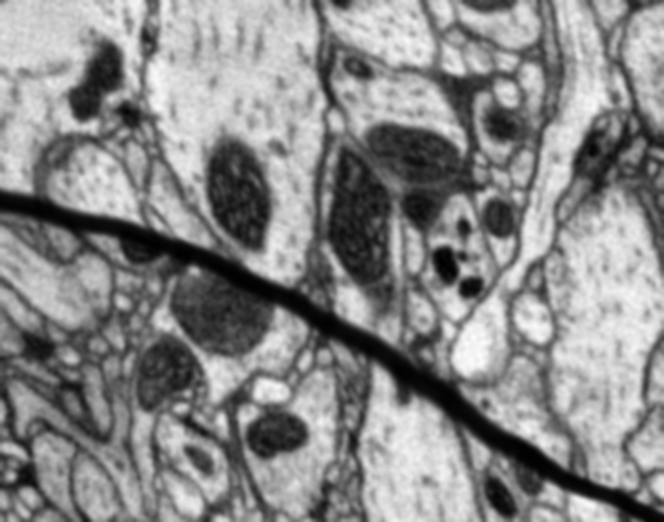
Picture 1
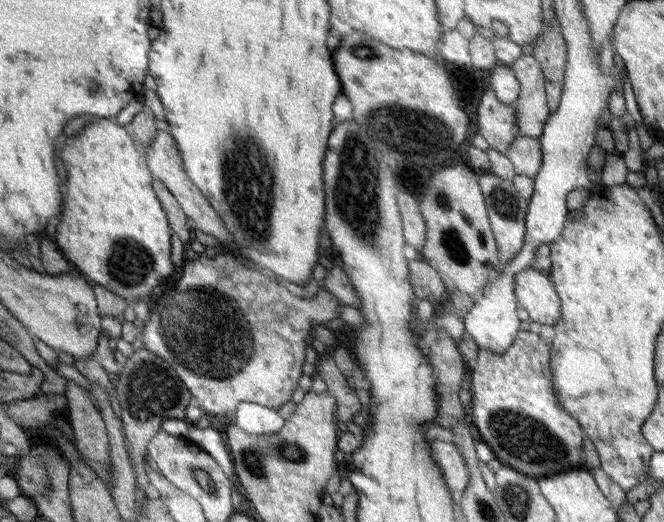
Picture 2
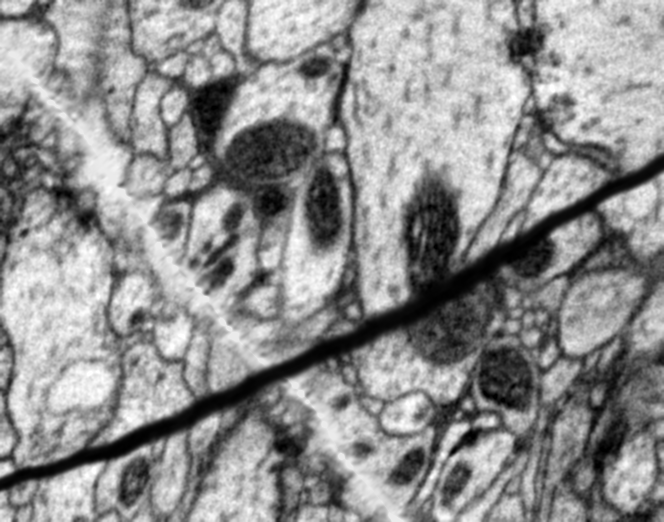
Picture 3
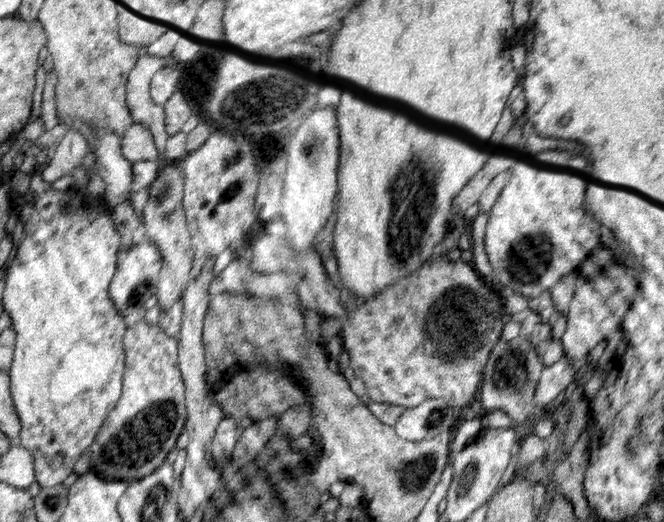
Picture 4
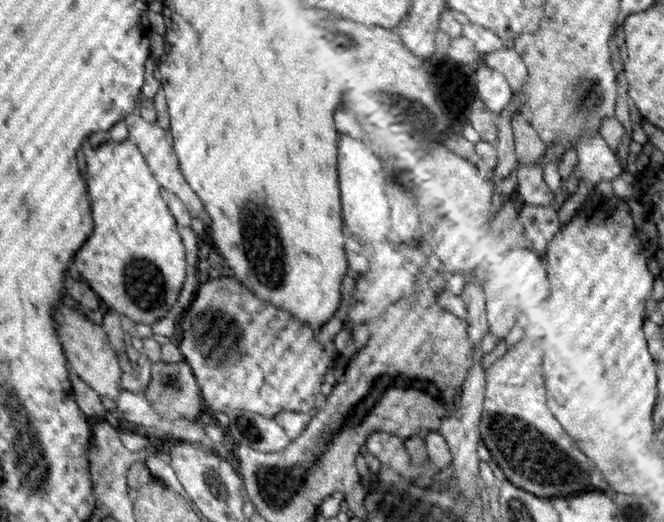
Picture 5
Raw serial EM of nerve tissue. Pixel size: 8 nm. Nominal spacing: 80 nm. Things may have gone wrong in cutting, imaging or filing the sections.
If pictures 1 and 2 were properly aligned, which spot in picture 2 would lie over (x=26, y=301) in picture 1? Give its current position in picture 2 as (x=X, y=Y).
(x=8, y=311)

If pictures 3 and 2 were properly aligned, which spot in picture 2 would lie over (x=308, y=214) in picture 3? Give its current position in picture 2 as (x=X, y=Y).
(x=371, y=186)

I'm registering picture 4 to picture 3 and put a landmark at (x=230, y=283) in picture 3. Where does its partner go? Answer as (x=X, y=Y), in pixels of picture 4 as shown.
(x=226, y=234)

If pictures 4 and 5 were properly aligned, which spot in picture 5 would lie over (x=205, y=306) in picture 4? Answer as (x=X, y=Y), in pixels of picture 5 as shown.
(x=463, y=327)

